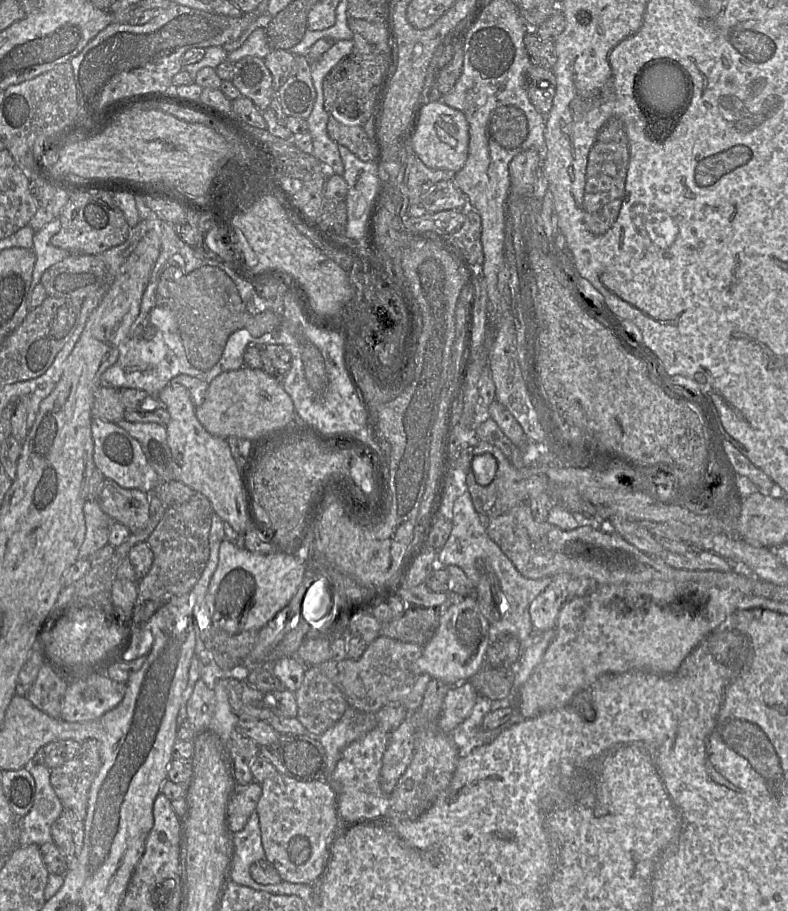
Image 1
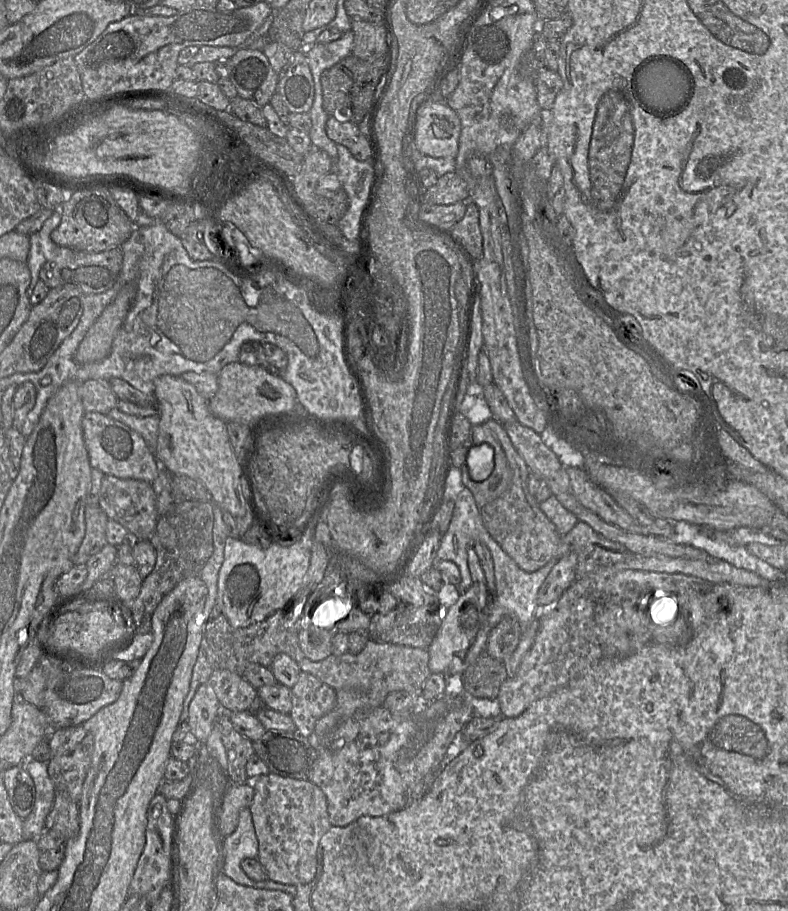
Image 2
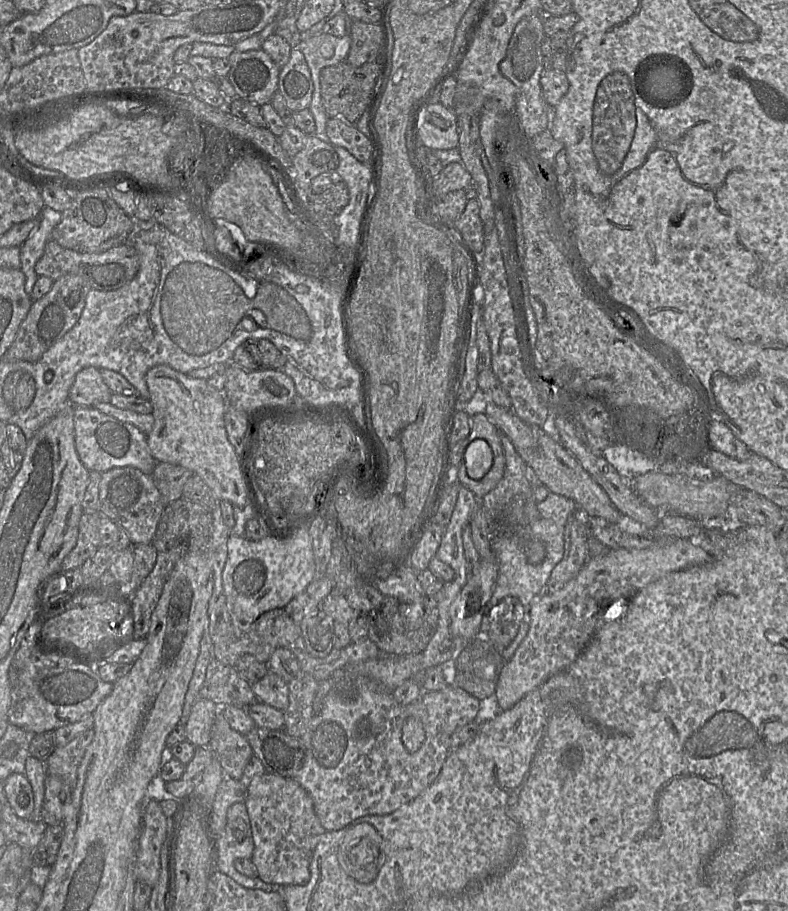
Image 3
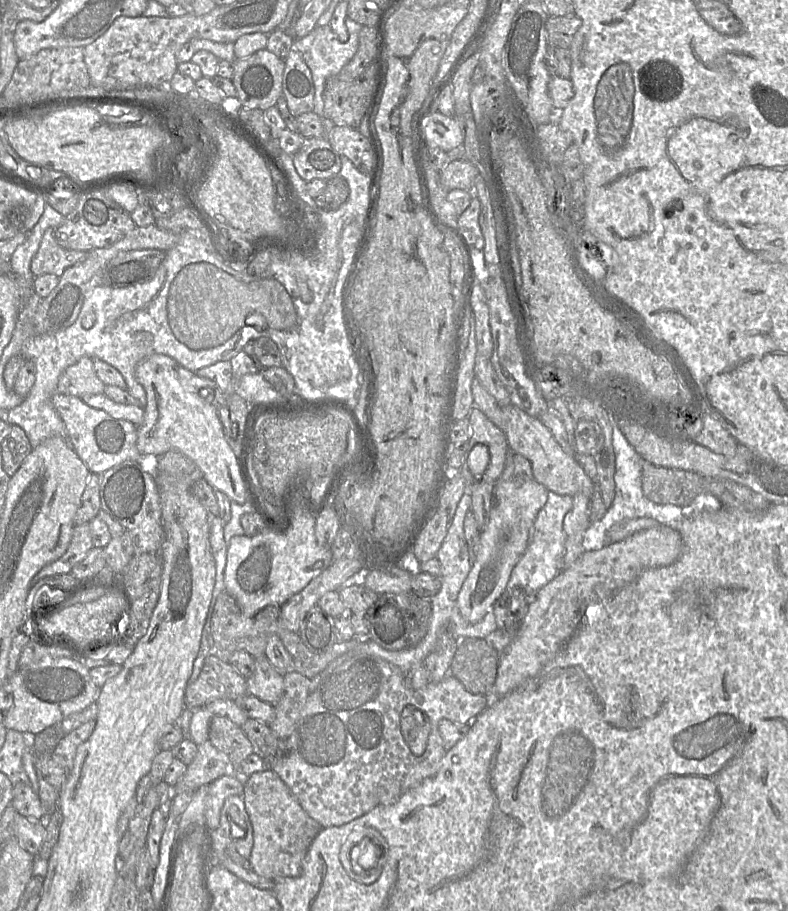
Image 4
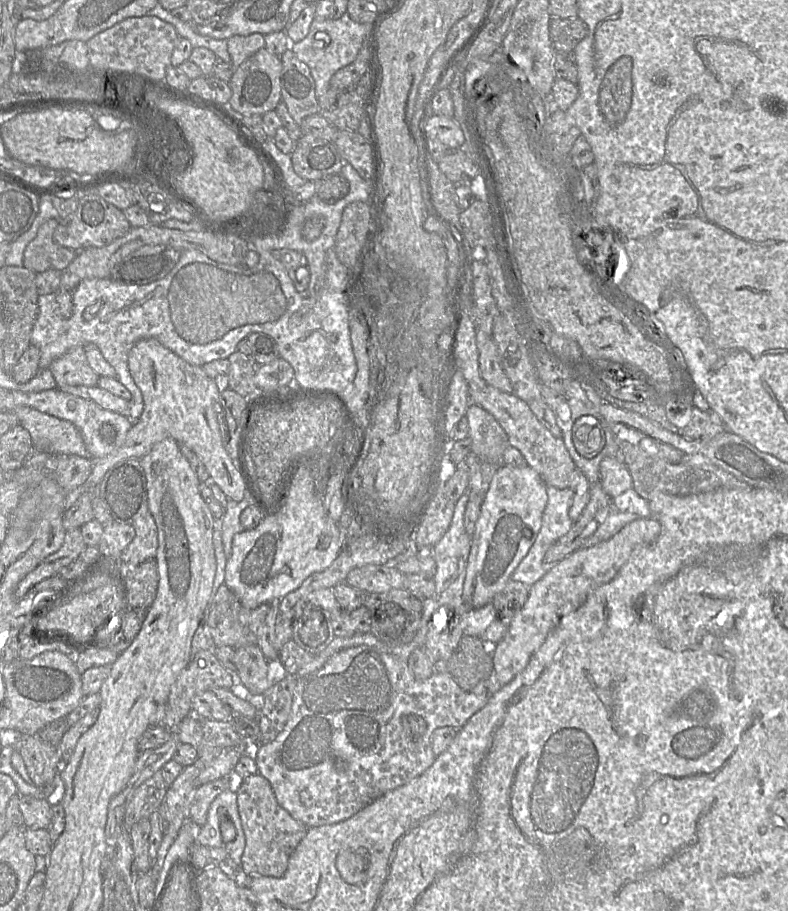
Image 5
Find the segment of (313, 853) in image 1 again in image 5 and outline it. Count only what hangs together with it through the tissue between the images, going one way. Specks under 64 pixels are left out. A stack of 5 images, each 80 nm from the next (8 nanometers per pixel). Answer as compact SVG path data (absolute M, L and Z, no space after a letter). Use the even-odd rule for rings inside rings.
M259 773L244 779L237 791L237 803L246 841L241 858L242 870L248 876L283 876L290 857L309 828L279 805L270 782Z

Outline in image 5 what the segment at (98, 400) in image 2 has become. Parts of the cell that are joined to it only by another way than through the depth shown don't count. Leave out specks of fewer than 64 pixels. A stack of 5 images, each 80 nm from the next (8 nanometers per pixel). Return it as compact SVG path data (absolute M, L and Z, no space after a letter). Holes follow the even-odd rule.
M83 346L71 348L48 367L57 388L63 386L95 387L100 376L90 367Z

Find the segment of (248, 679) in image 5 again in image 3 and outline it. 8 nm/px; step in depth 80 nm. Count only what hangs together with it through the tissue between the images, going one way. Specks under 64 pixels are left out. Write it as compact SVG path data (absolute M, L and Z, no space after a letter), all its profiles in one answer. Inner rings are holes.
M269 670L259 681L251 684L256 698L272 707L285 711L289 705L288 683L278 674Z

